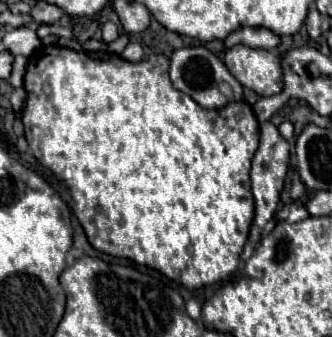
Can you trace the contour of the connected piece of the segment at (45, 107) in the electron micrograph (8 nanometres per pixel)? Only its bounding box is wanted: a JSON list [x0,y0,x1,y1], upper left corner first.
[21,44,259,290]

